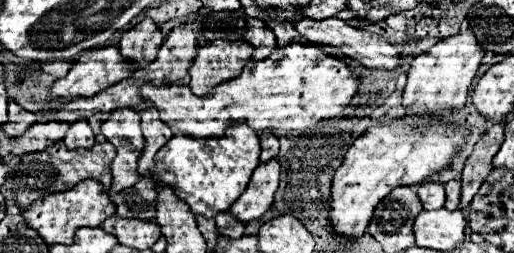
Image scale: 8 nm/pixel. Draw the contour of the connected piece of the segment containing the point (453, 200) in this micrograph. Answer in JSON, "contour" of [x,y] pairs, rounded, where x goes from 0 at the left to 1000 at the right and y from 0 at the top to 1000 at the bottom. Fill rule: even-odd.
{"contour":[[[874,711],[874,719],[866,727],[866,759],[870,759],[870,798],[866,798],[866,822],[870,822],[870,830],[885,830],[885,822],[893,822],[897,711]]]}

